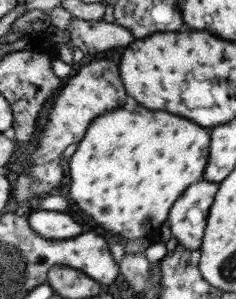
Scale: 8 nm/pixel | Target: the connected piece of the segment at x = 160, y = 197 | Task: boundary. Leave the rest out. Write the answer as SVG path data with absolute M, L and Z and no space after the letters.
M137 106L135 110L115 108L103 116L95 116L85 130L85 136L77 143L76 149L67 160L69 174L68 194L85 214L89 214L94 222L103 226L113 236L130 241L141 237L149 230L160 228L161 222L167 220L167 212L173 200L179 194L201 178L205 170L209 148L209 134L179 116L171 116L167 112L153 112Z

